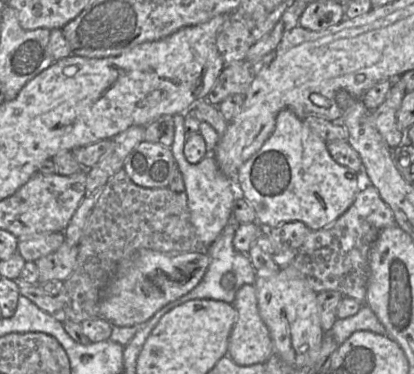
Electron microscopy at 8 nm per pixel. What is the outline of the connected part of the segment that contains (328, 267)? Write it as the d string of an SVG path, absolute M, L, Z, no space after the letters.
M371 185L358 192L353 204L343 215L320 230L312 230L300 222L288 222L266 230L281 268L292 266L297 269L315 293L338 291L344 297L353 298L363 306L367 296L371 247L383 229L394 225L396 224L392 210L383 201L378 190Z

